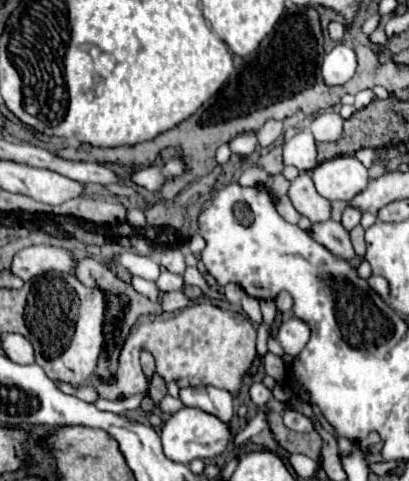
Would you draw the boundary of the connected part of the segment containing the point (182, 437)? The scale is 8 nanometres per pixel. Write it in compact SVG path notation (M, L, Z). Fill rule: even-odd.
M182 407L164 423L160 437L162 437L164 453L168 459L178 461L178 463L190 463L192 459L212 459L212 457L222 455L232 439L232 431L230 431L230 423L220 421L218 417L202 409Z

